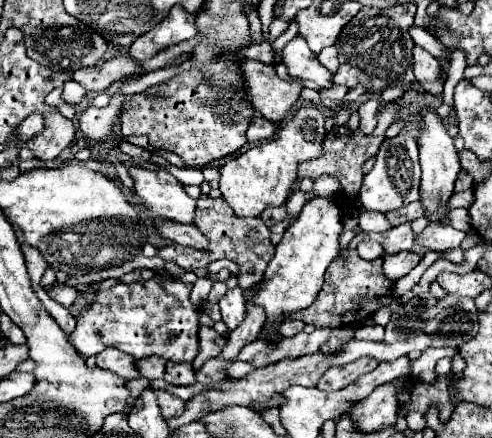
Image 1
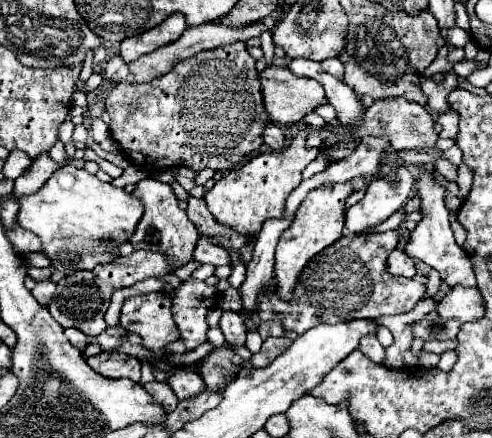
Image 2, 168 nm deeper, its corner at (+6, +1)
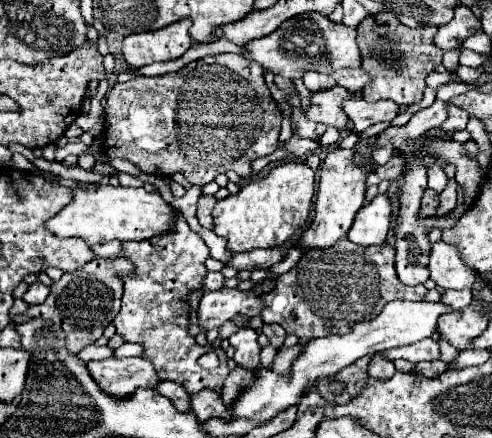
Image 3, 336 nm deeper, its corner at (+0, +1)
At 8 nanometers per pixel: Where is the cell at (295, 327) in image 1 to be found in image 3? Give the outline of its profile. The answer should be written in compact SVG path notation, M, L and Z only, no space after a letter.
M264 324L264 326L262 326L262 332L268 336L268 340L270 340L270 344L272 344L274 348L280 348L280 346L284 344L286 332L284 332L284 328L282 328L280 324Z

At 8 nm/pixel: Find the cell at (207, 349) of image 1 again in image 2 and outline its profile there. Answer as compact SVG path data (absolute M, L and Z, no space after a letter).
M224 346L206 356L198 374L206 382L208 390L218 392L218 388L222 388L222 380L230 380L230 376L236 378L240 368L242 368L242 358L234 350Z

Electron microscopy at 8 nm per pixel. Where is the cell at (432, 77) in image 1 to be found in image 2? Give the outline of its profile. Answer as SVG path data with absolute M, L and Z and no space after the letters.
M446 72L446 78L442 84L436 84L432 78L428 80L422 80L422 90L424 94L428 96L428 106L436 112L436 114L442 114L442 112L448 112L452 110L450 104L448 104L448 94L456 88L456 74L454 72Z

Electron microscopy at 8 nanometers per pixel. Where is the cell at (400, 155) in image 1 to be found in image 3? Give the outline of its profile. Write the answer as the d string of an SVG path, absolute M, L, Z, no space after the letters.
M378 194L372 202L362 206L348 232L348 240L360 246L384 244L392 220L392 200L388 194Z

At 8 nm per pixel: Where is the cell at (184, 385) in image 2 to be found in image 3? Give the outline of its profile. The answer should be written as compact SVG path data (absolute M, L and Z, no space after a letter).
M204 388L196 394L192 394L190 404L192 404L192 412L196 414L198 420L208 420L212 416L224 416L224 408L226 408L220 400L220 394L210 388Z

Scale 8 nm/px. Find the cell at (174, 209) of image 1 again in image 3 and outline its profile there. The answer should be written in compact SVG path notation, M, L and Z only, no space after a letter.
M176 212L172 232L162 232L160 236L140 242L124 242L122 246L122 256L136 262L136 276L124 278L122 308L114 320L116 334L120 334L126 342L138 342L144 346L144 358L154 364L160 380L180 384L188 394L198 392L200 388L220 392L224 378L230 372L228 364L224 364L226 356L222 356L222 364L214 370L200 368L196 362L210 348L196 344L196 340L188 334L186 294L194 288L202 288L202 280L206 276L204 260L210 256L204 240L192 232L184 216Z

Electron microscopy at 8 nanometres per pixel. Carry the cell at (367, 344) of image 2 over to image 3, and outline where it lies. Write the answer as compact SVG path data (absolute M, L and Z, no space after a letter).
M374 354L372 360L370 360L370 366L368 366L368 374L370 376L376 376L376 378L392 378L396 372L392 360L384 358L382 354Z

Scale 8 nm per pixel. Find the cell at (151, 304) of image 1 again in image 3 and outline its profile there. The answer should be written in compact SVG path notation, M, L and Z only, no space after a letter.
M238 288L206 290L198 306L198 326L202 332L222 326L232 316L244 314L248 318L260 314L260 298L252 292L242 292Z

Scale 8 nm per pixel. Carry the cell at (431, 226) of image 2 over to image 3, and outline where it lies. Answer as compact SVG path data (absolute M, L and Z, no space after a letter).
M444 240L432 244L428 268L430 278L442 288L464 290L472 288L476 282L476 272L460 258L456 244L448 244Z

